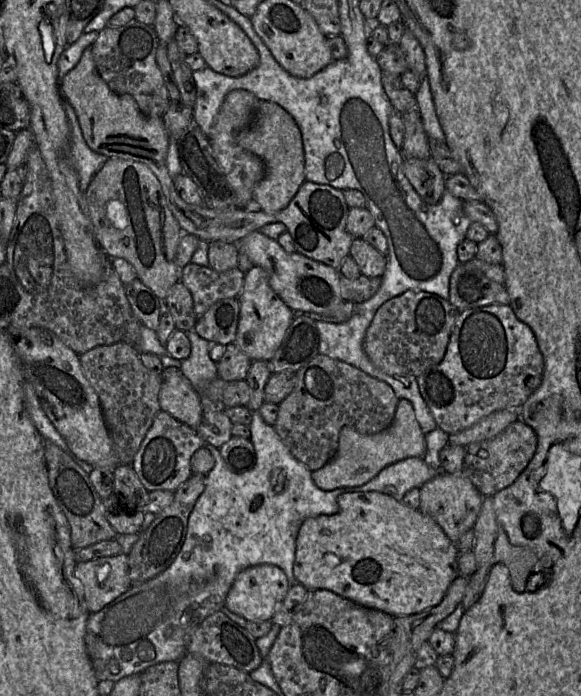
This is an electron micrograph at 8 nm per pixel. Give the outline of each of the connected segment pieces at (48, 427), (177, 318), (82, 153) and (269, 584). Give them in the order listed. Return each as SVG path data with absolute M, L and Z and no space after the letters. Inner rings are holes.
M23 382L23 399L26 411L42 438L45 441L49 441L60 447L89 475L94 467L79 459L70 451L64 438L57 432L49 418L46 416L34 387L29 382Z
M182 281L170 288L164 302L170 311L176 329L184 332L193 330L198 319L194 313L192 295Z
M65 100L64 109L71 128L68 160L78 173L79 188L84 193L93 176L108 158L88 147L83 138L75 111Z
M259 564L241 570L236 576L226 597L225 606L247 621L271 620L276 609L285 598L289 581L285 572L274 564Z

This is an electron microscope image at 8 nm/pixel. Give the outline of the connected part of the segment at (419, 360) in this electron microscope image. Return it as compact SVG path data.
M408 290L383 303L367 328L363 350L380 371L395 377L418 377L445 356L460 310L448 299L421 290Z

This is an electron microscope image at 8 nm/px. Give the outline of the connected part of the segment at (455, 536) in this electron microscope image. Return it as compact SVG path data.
M439 472L420 487L419 509L431 516L452 542L457 542L466 531L473 529L483 499L484 496L463 473Z

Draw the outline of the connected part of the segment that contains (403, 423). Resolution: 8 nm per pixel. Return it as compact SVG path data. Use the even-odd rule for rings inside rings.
M399 399L394 420L387 429L365 435L352 426L344 426L339 433L335 454L324 466L312 471L312 479L322 490L359 486L376 476L384 467L407 457L424 457L425 453L425 434L416 419L413 406L408 400Z

